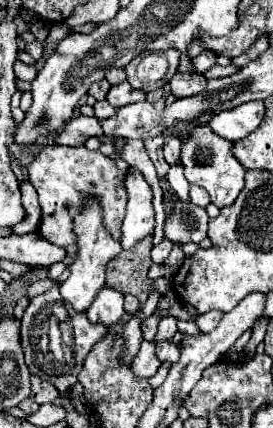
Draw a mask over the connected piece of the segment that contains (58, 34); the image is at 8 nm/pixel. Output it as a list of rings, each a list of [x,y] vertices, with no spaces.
[[[61,23],[61,25],[53,25],[51,31],[49,31],[47,41],[49,41],[49,43],[59,43],[59,41],[63,41],[67,35],[69,35],[69,27],[67,27],[65,23]]]

